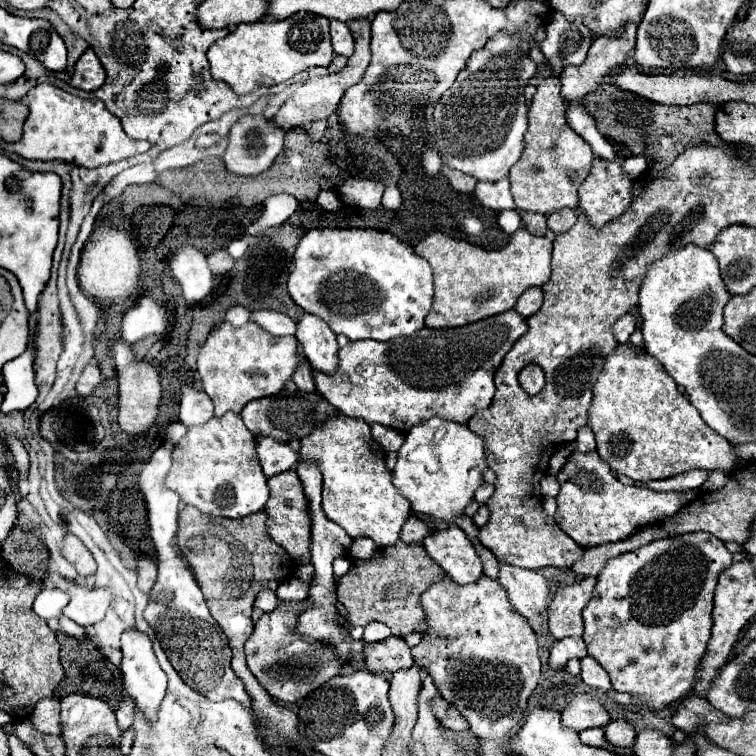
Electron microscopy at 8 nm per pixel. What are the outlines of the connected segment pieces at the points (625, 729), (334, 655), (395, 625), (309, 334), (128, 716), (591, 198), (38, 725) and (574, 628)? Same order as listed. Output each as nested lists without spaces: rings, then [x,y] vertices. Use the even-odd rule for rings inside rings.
[[[612,720],[612,722],[604,728],[604,732],[606,732],[608,742],[610,742],[612,746],[616,746],[616,748],[632,748],[634,738],[636,738],[634,728],[632,728],[628,722],[624,722],[624,720]]]
[[[308,600],[280,602],[276,610],[262,614],[244,648],[250,672],[258,678],[258,682],[266,688],[266,692],[274,700],[286,706],[302,700],[312,690],[320,688],[320,684],[342,674],[342,668],[346,666],[346,662],[340,660],[342,656],[336,652],[332,644],[312,640],[310,636],[304,636],[296,630],[298,616],[308,606],[310,606]]]
[[[398,540],[394,546],[378,548],[368,560],[354,560],[350,570],[338,578],[336,596],[346,610],[346,620],[350,626],[382,622],[392,630],[392,634],[404,638],[406,634],[418,630],[424,622],[420,594],[442,576],[444,570],[428,556],[424,546],[404,544]]]
[[[304,314],[298,322],[298,340],[302,344],[302,352],[308,358],[310,366],[316,372],[324,372],[330,360],[330,374],[338,370],[338,342],[336,334],[320,320],[318,316]]]
[[[124,698],[124,700],[122,700],[122,706],[116,710],[118,728],[120,728],[122,732],[126,732],[126,730],[130,728],[130,724],[132,724],[132,718],[134,718],[134,704],[132,704],[128,698]]]
[[[594,160],[592,172],[582,182],[580,194],[580,210],[590,218],[590,222],[598,228],[618,218],[632,202],[632,178],[620,172],[620,160],[606,162]]]
[[[58,698],[40,700],[40,704],[36,704],[30,720],[36,730],[58,736],[60,734],[60,700]]]
[[[584,576],[574,584],[560,586],[554,592],[548,608],[548,626],[555,639],[583,635],[582,608],[588,604],[594,584],[596,584],[596,578]]]

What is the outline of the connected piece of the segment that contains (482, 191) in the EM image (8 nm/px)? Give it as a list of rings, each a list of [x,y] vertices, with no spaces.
[[[478,182],[474,190],[476,198],[492,210],[516,210],[516,204],[510,194],[510,184],[496,184],[496,182]]]

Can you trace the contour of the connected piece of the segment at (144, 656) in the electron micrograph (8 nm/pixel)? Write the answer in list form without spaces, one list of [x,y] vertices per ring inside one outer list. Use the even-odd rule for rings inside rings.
[[[126,630],[122,634],[122,662],[120,662],[120,670],[122,670],[122,682],[124,682],[124,690],[128,692],[128,696],[134,700],[136,708],[144,714],[144,718],[154,724],[156,716],[158,716],[158,708],[164,700],[166,694],[166,686],[168,686],[168,678],[164,674],[164,670],[160,668],[156,654],[152,650],[152,642],[148,636],[144,636],[138,630]]]

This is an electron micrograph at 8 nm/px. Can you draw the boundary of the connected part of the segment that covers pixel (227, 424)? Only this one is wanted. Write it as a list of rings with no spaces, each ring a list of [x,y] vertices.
[[[234,412],[212,418],[202,426],[188,428],[186,436],[174,446],[166,488],[174,490],[184,504],[198,508],[204,514],[244,518],[260,512],[268,500],[268,486],[256,456],[254,440],[252,432]]]

